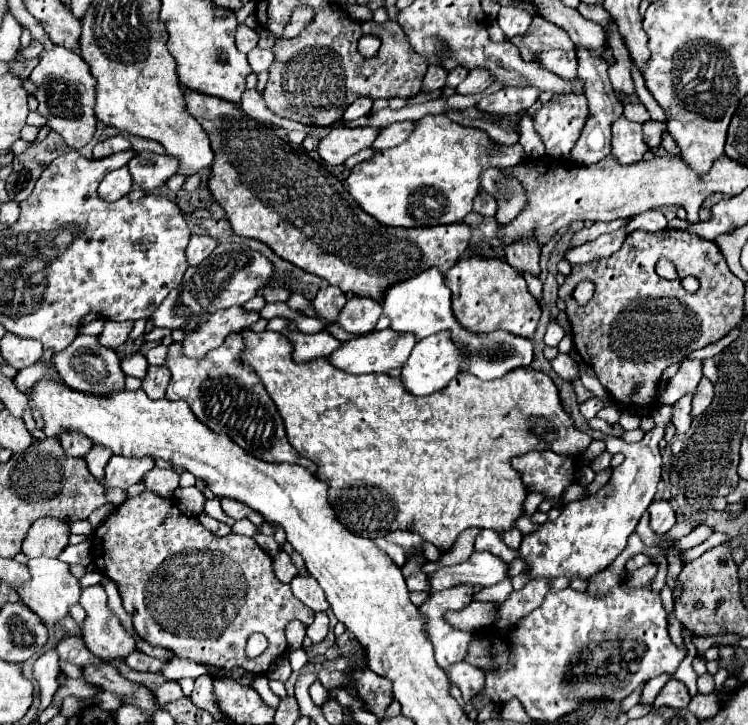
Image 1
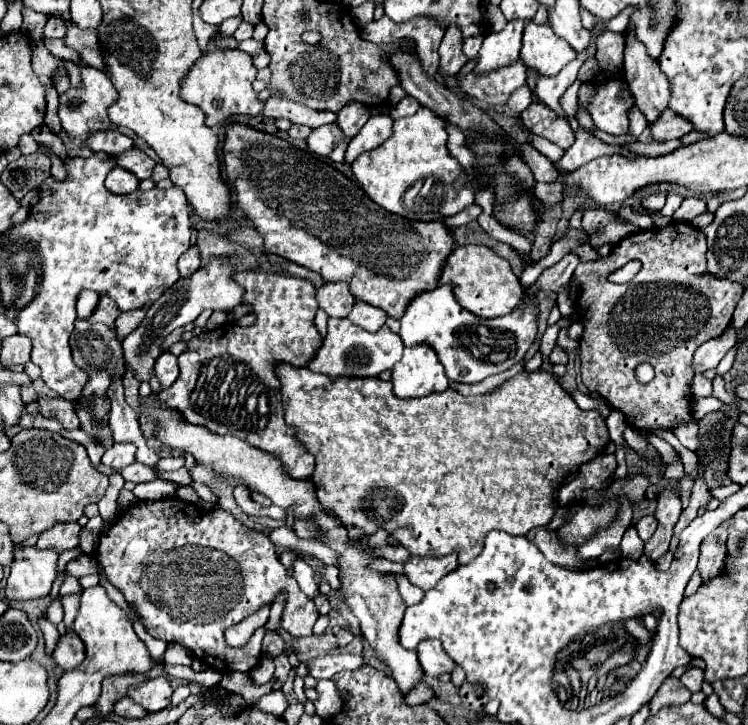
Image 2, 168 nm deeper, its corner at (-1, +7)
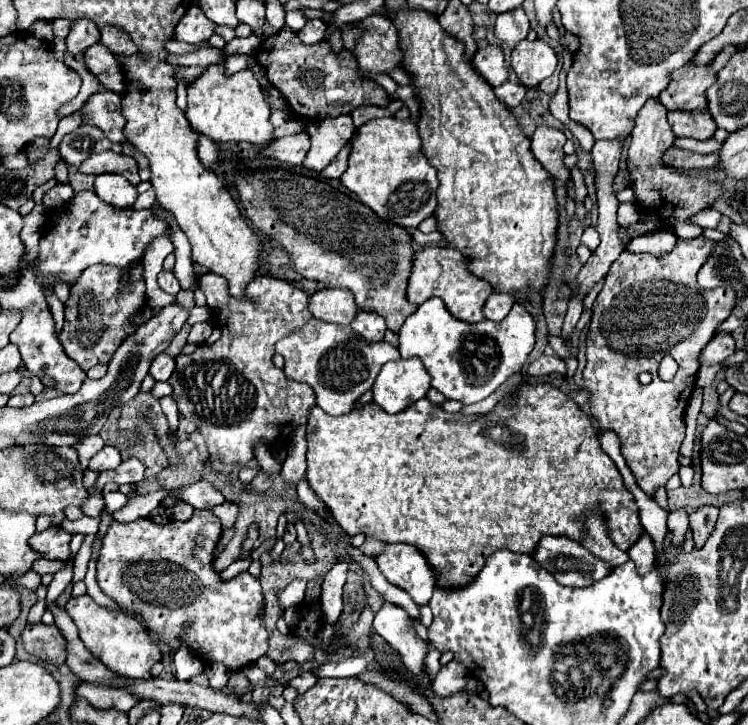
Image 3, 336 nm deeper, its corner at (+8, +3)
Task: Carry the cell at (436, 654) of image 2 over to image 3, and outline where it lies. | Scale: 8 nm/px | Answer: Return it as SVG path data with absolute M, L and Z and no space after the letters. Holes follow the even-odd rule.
M383 603L383 607L377 611L373 629L395 649L399 651L403 665L409 673L421 675L425 669L425 657L427 657L427 641L417 635L417 631L411 625L411 619L407 611L393 603Z

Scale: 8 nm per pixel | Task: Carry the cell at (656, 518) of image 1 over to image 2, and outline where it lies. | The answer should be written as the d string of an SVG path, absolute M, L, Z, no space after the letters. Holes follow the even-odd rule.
M648 515L648 517L642 517L642 519L636 523L636 529L638 529L638 535L640 535L640 539L646 543L646 541L652 537L652 533L656 531L656 519L654 519L652 515Z

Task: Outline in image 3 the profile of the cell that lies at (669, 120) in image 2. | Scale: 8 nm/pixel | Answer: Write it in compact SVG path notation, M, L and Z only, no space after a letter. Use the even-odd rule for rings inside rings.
M671 111L667 113L667 121L677 137L693 137L693 139L709 139L717 129L715 121L709 113L687 113L687 111Z

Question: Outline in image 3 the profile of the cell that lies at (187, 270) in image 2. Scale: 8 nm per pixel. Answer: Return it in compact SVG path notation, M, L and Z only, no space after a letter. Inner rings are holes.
M161 271L159 273L159 287L165 291L165 293L171 293L171 295L177 295L179 293L179 281L175 277L173 271Z

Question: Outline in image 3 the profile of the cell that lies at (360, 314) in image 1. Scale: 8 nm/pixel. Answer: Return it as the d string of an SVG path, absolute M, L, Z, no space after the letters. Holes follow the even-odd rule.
M359 311L351 323L351 327L363 335L367 341L381 341L383 333L385 333L385 319L381 315L375 313L367 313L367 311Z

